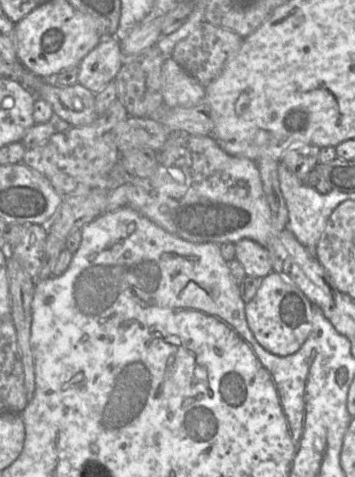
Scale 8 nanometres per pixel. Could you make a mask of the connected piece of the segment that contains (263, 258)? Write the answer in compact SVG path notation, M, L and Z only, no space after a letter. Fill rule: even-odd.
M244 238L236 242L235 257L248 276L263 278L273 271L267 249L253 240Z

